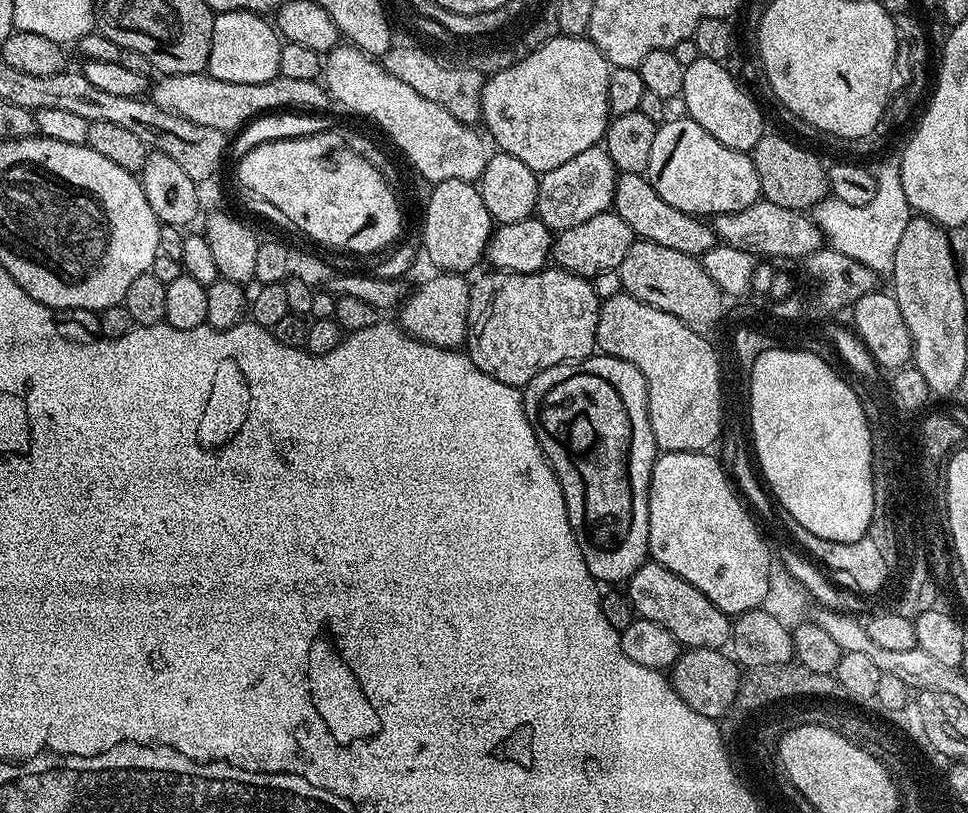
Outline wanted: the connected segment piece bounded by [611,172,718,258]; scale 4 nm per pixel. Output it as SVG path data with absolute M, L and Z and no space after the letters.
M622 172L617 175L611 211L616 212L618 218L622 218L622 222L626 222L626 226L630 226L633 237L658 242L658 246L666 246L668 249L678 250L682 254L702 258L718 243L716 233L701 217L691 216L674 206L670 206L658 195L658 190L654 190L654 186L648 181L647 175L644 174L626 174Z

